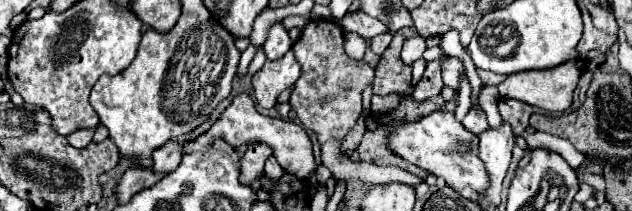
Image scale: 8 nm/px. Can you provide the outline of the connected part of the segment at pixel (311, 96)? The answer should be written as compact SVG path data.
M310 20L300 38L292 44L292 52L302 66L302 76L292 88L290 106L296 110L304 128L312 130L322 146L322 164L334 174L336 180L354 180L360 178L368 184L388 184L388 182L402 182L408 186L416 186L422 178L412 176L406 170L378 166L368 162L353 162L340 150L344 136L356 124L362 112L362 92L366 86L372 84L374 68L364 60L354 60L344 52L344 30L334 20Z

